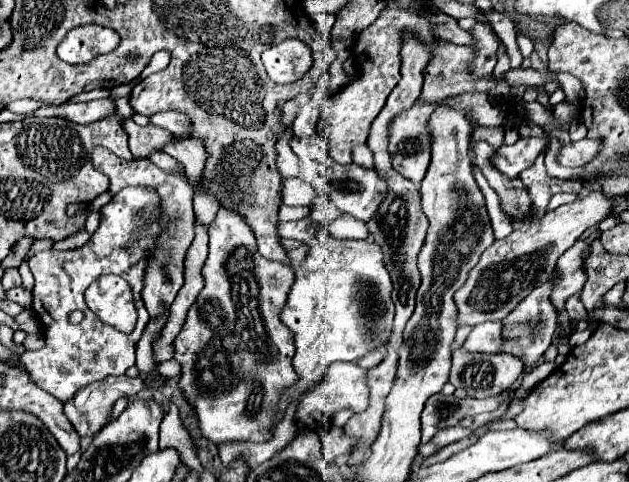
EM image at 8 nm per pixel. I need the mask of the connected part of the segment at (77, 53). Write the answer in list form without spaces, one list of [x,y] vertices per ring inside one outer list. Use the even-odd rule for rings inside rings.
[[[77,27],[57,47],[58,57],[71,64],[91,61],[95,55],[111,53],[119,45],[119,35],[107,27]]]

